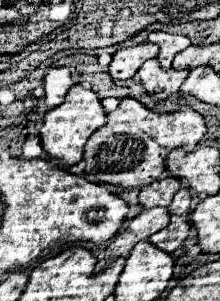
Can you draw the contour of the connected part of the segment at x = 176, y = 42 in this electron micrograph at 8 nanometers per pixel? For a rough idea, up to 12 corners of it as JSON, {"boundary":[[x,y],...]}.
{"boundary":[[152,32],[148,42],[160,46],[158,62],[164,70],[172,58],[190,46],[190,38]]}

